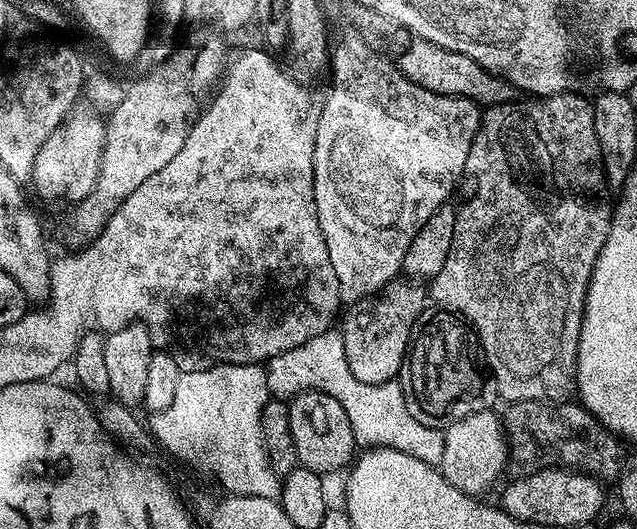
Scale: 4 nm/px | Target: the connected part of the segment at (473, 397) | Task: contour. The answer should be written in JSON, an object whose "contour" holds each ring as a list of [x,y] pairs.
{"contour":[[[425,308],[416,315],[398,381],[402,396],[406,396],[410,416],[427,426],[445,428],[474,412],[493,409],[497,405],[495,402],[498,402],[496,382],[486,373],[486,363],[472,327],[460,315],[443,308]]]}

